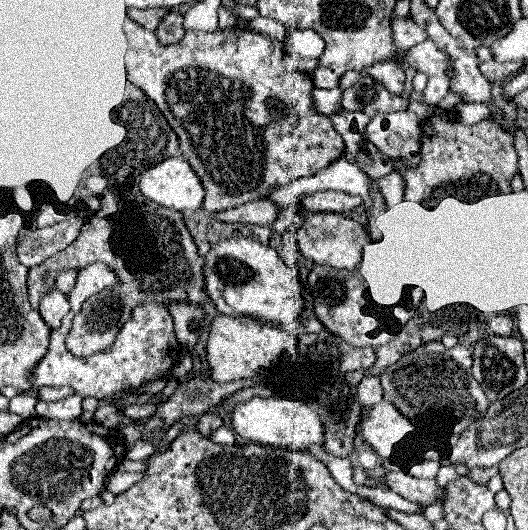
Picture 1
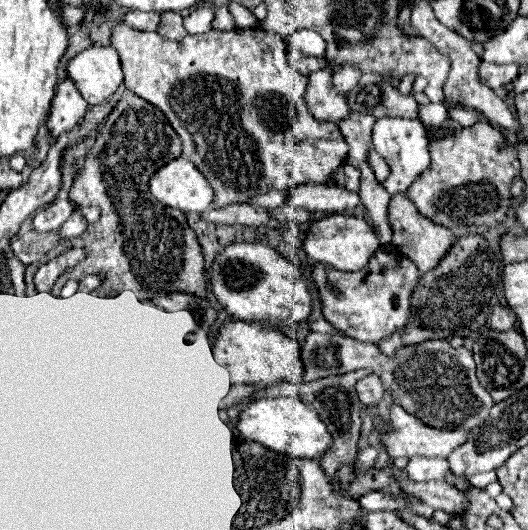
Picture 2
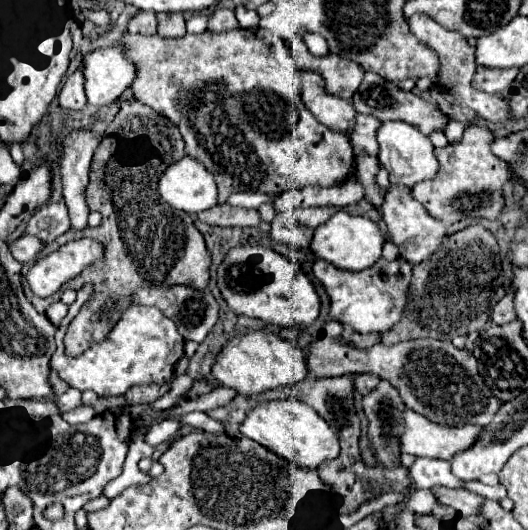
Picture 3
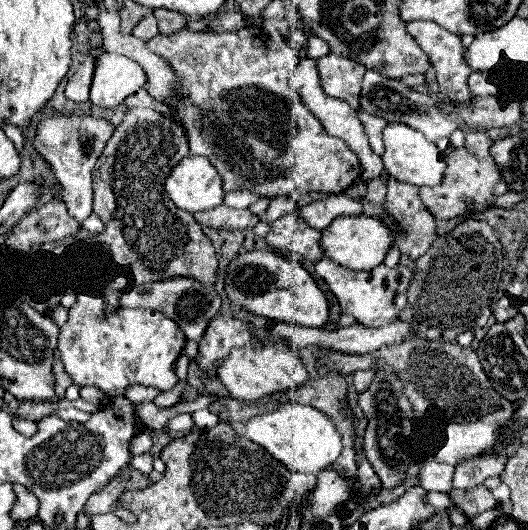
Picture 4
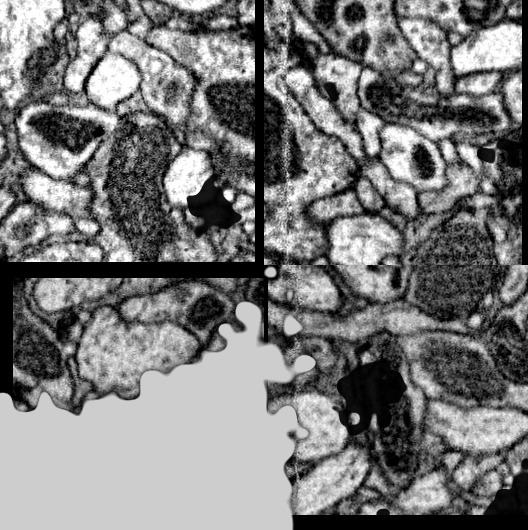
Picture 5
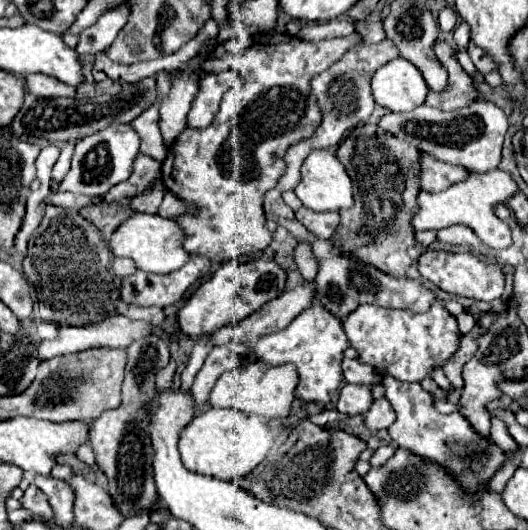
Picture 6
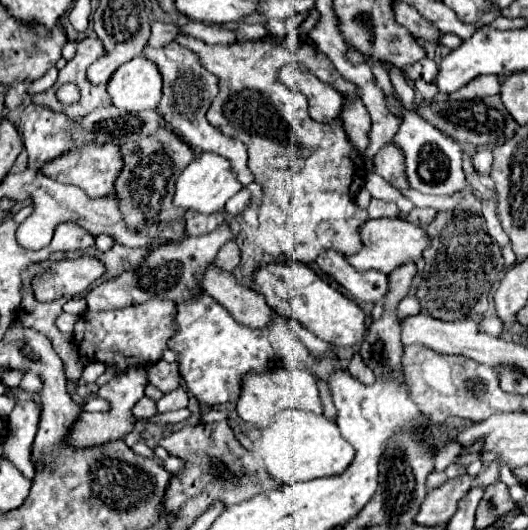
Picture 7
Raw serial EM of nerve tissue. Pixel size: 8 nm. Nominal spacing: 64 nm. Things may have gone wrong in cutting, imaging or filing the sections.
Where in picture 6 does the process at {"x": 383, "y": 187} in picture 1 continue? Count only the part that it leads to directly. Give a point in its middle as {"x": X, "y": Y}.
{"x": 105, "y": 158}

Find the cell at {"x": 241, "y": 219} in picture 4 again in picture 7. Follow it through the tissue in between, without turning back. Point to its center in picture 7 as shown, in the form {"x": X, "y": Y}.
{"x": 197, "y": 225}

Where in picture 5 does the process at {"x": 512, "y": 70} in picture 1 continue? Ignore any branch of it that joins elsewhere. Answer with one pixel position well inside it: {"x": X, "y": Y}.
{"x": 477, "y": 84}

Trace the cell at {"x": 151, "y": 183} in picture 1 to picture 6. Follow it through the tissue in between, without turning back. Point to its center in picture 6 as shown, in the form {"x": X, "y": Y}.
{"x": 324, "y": 187}

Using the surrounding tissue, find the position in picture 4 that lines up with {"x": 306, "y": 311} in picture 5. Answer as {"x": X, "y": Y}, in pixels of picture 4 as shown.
{"x": 302, "y": 326}

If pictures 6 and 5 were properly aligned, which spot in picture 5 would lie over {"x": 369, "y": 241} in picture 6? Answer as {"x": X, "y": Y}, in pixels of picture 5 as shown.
{"x": 148, "y": 238}

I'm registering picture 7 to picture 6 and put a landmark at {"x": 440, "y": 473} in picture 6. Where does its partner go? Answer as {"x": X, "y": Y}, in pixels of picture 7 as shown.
{"x": 87, "y": 473}

